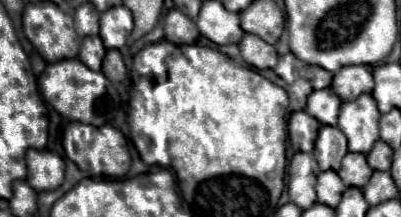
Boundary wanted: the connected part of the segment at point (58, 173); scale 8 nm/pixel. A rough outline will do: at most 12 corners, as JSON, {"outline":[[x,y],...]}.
{"outline":[[27,151],[27,183],[37,191],[63,183],[65,161]]}

